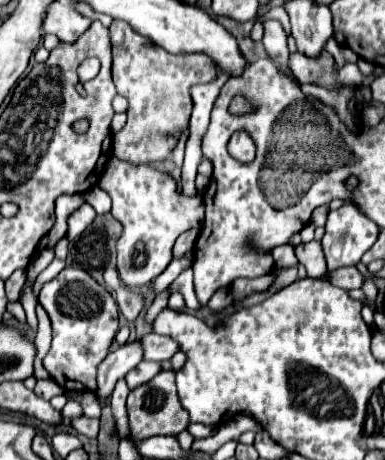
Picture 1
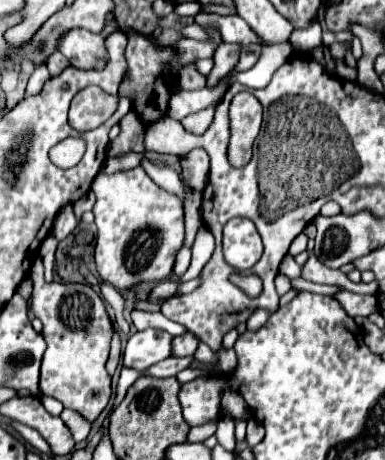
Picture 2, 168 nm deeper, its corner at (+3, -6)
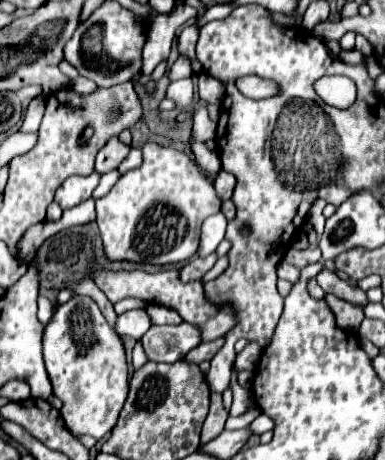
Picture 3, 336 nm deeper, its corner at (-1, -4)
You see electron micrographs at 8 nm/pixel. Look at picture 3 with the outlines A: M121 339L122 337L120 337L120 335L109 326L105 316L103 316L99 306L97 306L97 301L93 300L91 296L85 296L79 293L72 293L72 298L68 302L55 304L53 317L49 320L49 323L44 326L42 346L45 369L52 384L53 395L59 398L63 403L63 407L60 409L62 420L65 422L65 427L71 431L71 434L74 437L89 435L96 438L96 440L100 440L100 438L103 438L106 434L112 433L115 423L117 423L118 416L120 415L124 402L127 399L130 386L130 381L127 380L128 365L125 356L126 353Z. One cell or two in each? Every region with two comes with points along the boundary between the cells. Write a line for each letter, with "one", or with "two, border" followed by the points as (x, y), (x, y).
A: one

